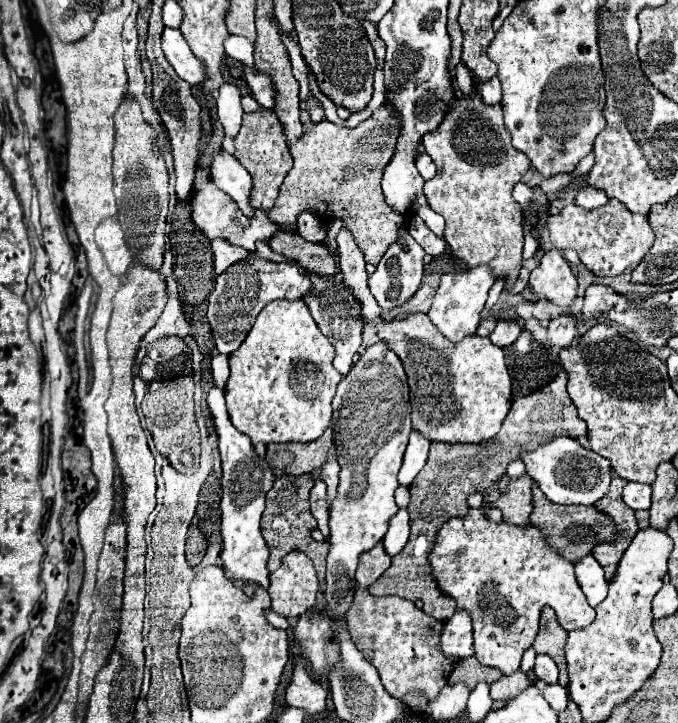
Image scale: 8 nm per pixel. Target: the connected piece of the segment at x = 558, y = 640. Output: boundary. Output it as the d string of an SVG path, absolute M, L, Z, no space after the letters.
M545 606L541 612L541 628L533 642L533 650L537 654L547 654L555 660L555 664L559 666L559 684L567 688L569 676L567 676L567 664L565 664L565 652L563 652L565 642L567 642L567 632L557 622L555 610Z

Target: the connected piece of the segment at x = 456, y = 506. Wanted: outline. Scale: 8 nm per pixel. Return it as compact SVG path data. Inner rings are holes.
M559 372L553 382L549 382L545 388L517 398L499 430L499 434L491 440L479 442L479 444L445 444L445 442L431 442L429 458L425 468L417 474L411 490L411 502L409 502L409 516L411 516L411 536L405 548L393 556L393 564L389 570L383 572L383 576L371 584L369 592L373 596L399 596L411 602L421 600L423 612L435 620L449 620L455 614L455 600L449 596L443 596L429 574L427 556L435 544L437 530L443 522L447 522L453 516L467 512L467 496L471 492L485 494L499 482L499 478L505 474L505 468L511 460L519 458L523 450L537 448L539 444L547 444L547 440L553 440L555 436L569 436L579 438L587 432L587 424L579 418L575 404L571 402L567 394L567 372Z

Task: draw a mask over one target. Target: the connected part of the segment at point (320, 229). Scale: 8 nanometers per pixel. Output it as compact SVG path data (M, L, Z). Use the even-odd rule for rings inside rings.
M307 210L297 216L297 232L309 242L323 242L327 236L325 222L315 212Z

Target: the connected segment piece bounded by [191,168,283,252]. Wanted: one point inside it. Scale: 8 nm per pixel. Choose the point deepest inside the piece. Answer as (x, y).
(214, 212)

